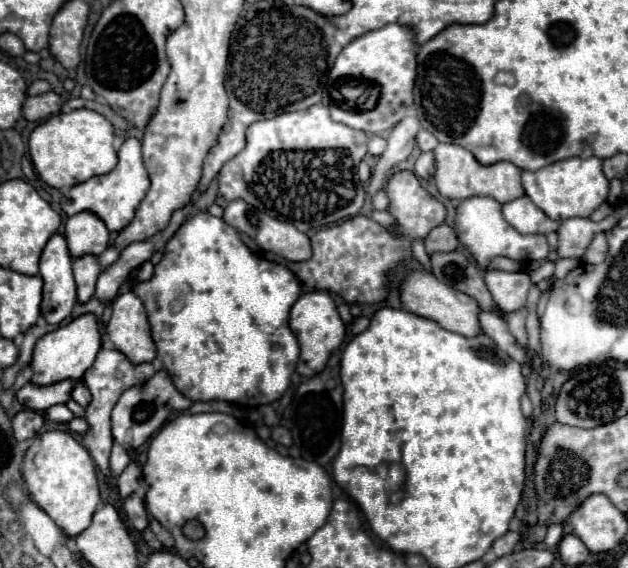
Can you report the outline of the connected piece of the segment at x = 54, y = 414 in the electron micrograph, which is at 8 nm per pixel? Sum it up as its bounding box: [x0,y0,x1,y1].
[47,404,73,422]

